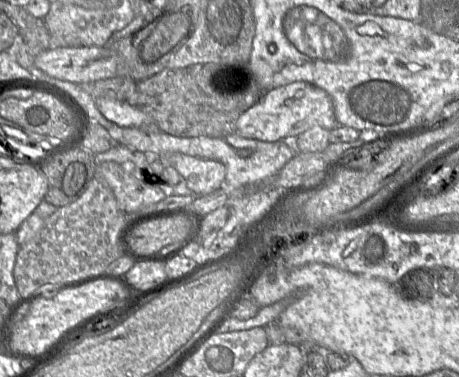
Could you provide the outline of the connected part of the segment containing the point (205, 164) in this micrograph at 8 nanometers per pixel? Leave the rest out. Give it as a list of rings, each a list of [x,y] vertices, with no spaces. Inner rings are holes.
[[[182,153],[159,155],[165,158],[184,178],[194,195],[204,196],[218,190],[225,179],[226,167],[219,161],[202,159]]]

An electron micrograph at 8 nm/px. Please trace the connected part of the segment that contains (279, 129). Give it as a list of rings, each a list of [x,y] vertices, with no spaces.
[[[304,81],[293,82],[264,92],[264,95],[236,122],[235,133],[265,142],[297,137],[312,127],[332,130],[338,126],[334,104],[323,89]]]

